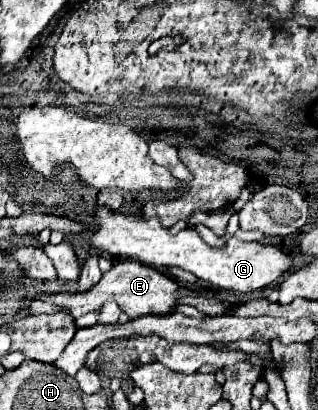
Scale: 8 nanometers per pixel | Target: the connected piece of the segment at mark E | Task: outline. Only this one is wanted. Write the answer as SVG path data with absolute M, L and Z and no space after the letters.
M119 260L87 292L75 292L75 294L71 294L71 292L59 292L59 294L39 292L37 300L43 300L47 304L55 304L59 308L65 308L73 318L85 316L85 314L89 314L93 310L99 310L105 302L115 300L119 304L119 308L131 320L135 320L135 318L145 316L145 314L167 314L167 312L171 312L175 308L175 304L177 304L177 296L185 296L185 294L191 294L191 290L179 286L175 280L161 274L159 270L155 270L151 266L145 266L145 264L137 262L137 260Z

